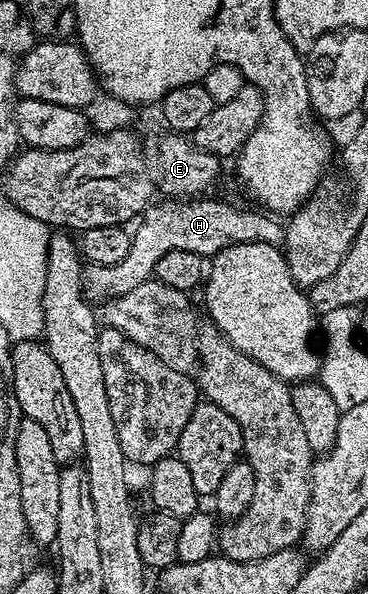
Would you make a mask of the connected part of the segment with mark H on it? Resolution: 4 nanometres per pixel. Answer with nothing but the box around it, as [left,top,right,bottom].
[83,198,285,302]

